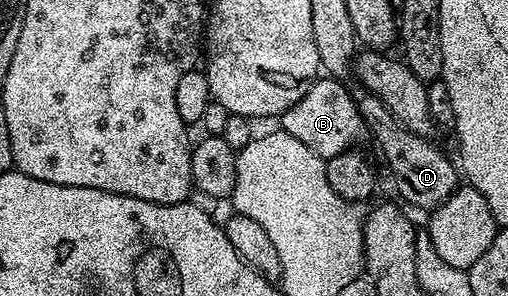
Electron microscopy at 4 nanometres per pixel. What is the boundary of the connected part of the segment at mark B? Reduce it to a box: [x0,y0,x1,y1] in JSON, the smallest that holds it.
[281,77,365,161]

